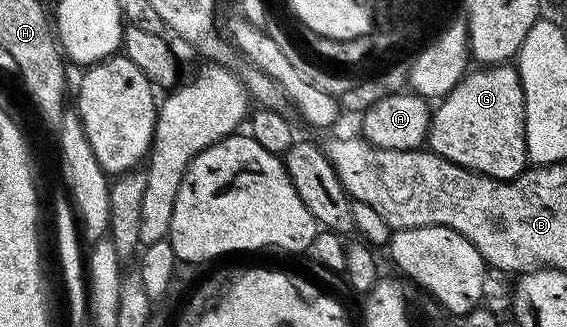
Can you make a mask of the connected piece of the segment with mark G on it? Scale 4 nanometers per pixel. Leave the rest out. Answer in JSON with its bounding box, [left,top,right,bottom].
[427,64,529,182]

